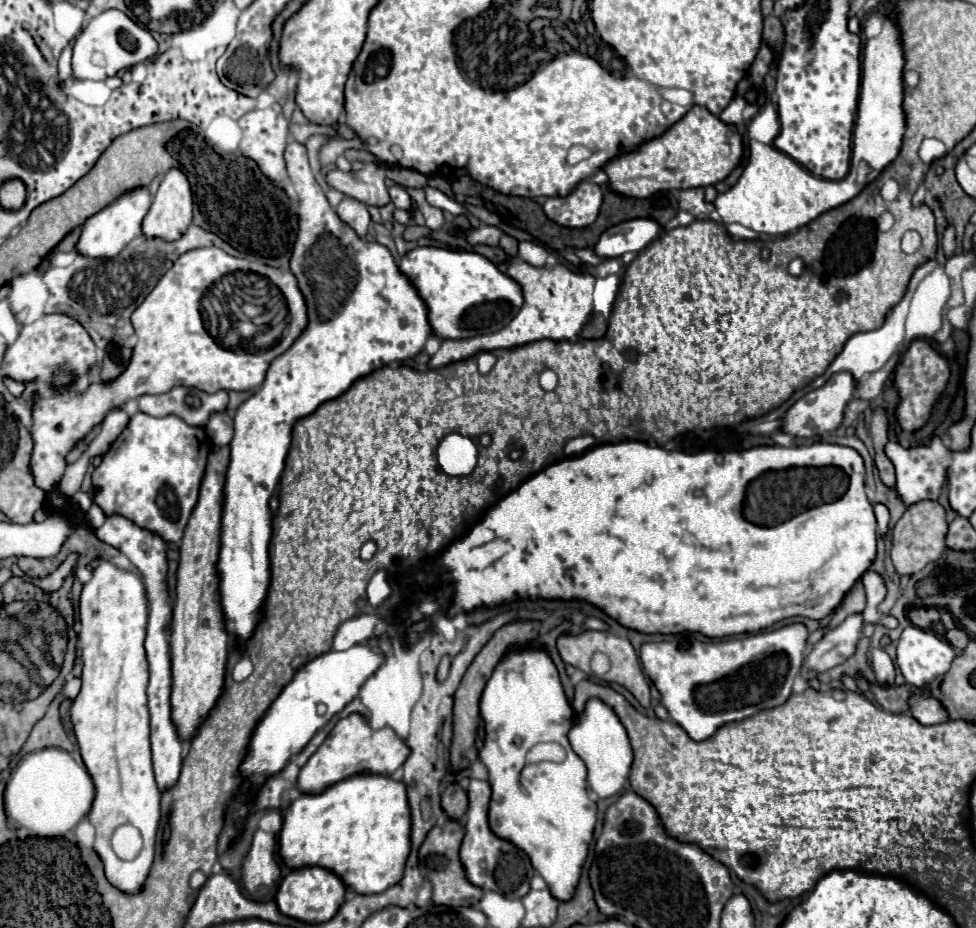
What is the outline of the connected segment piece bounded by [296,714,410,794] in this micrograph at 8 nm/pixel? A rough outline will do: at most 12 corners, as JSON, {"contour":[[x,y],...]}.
{"contour":[[360,714],[340,720],[300,770],[320,794],[368,772],[390,776],[408,746]]}

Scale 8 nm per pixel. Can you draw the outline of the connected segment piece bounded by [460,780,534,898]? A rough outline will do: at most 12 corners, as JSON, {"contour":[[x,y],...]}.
{"contour":[[470,780],[460,860],[470,884],[522,898],[534,868],[488,828],[490,784]]}

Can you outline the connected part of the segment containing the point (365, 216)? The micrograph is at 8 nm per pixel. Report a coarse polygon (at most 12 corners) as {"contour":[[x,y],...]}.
{"contour":[[346,196],[336,214],[360,238],[366,236],[370,214],[362,202]]}

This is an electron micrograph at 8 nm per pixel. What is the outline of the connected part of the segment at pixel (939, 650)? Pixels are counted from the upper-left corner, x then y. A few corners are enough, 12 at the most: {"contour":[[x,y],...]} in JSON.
{"contour":[[910,626],[896,664],[908,684],[924,688],[950,670],[954,648]]}

